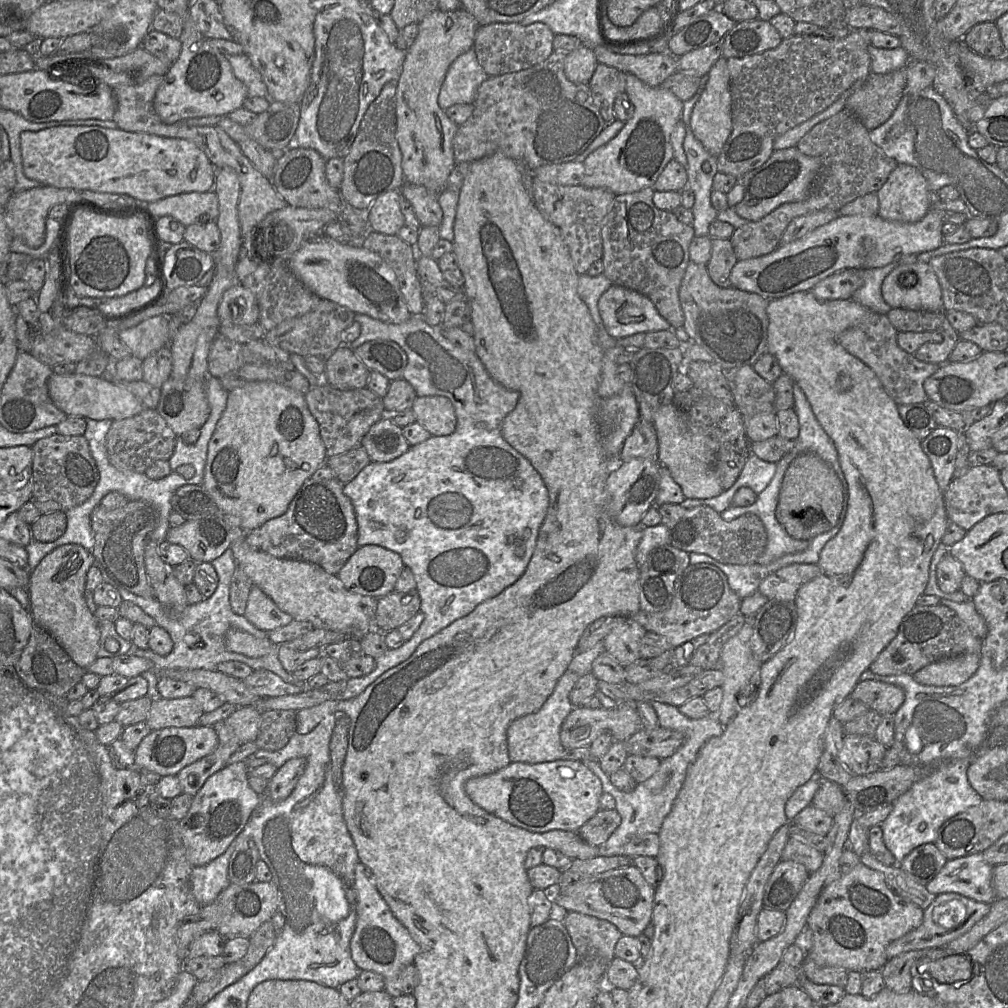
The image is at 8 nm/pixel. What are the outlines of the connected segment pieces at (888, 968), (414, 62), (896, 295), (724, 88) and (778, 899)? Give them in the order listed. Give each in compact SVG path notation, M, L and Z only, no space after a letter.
M913 950L888 960L880 969L886 987L897 993L905 993L912 989L911 967L926 954L926 950Z
M439 8L418 23L418 34L406 50L405 60L397 81L395 95L396 132L395 137L402 154L404 182L424 186L439 195L445 188L449 174L456 165L453 139L459 128L438 104L438 96L448 68L460 55L473 48L476 32L480 24L464 8L442 11Z
M929 263L899 265L885 278L881 291L891 308L944 312L941 286Z
M719 58L707 74L705 87L695 104L689 129L712 156L718 157L732 131L731 93L729 89L729 71L727 59Z
M780 860L766 883L764 907L785 912L809 877L810 873L802 864Z

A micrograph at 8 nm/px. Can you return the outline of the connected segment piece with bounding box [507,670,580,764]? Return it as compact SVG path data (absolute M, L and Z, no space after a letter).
M566 670L540 710L520 717L510 724L507 741L511 762L537 764L563 759L565 748L560 741L560 731L566 717L575 708L570 701L570 692L579 678L576 673Z

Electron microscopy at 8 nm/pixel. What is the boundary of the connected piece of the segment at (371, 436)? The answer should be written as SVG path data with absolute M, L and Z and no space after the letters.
M390 415L373 424L363 437L360 447L367 452L371 462L390 462L404 454L410 445L403 436L402 428L397 426Z

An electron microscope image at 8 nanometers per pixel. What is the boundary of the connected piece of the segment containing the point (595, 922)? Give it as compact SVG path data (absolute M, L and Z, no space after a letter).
M560 912L579 960L594 959L608 965L615 957L614 949L623 935L608 920L579 912Z

